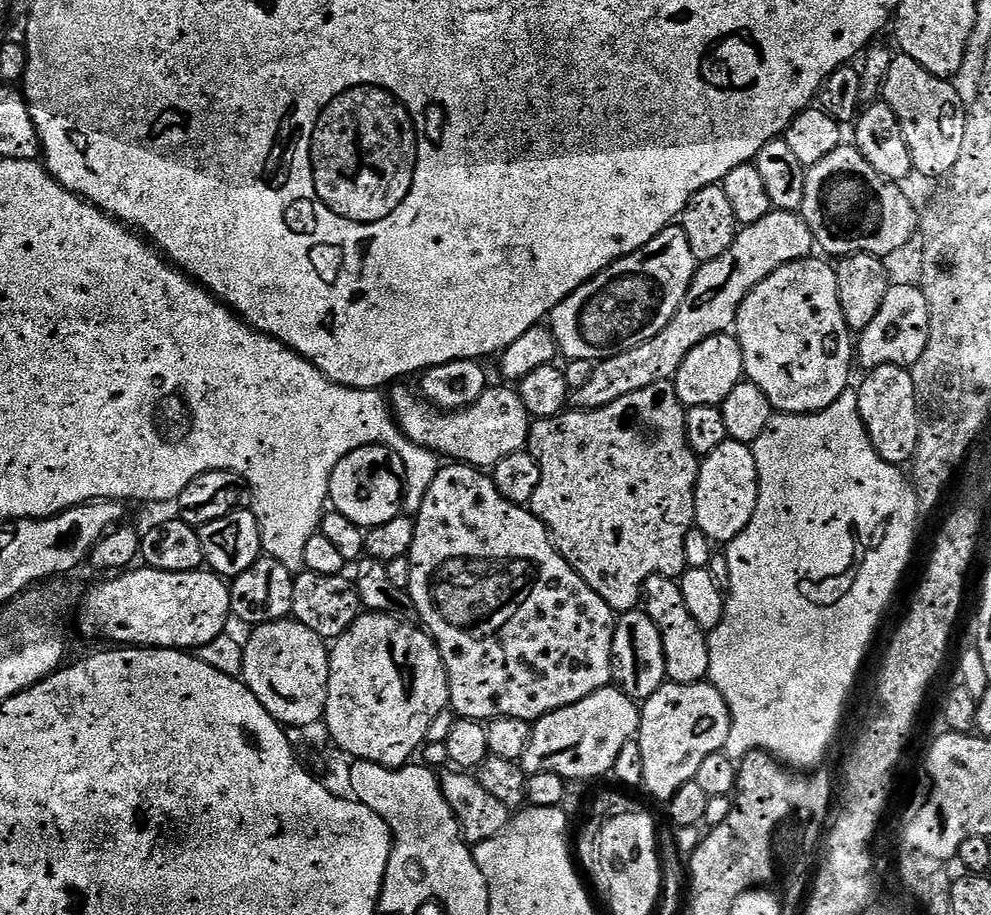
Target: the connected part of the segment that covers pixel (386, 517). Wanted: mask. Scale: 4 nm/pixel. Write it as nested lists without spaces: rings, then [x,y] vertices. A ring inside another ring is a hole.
[[[382,444],[362,446],[346,454],[346,458],[342,458],[338,466],[334,466],[328,487],[331,507],[346,514],[346,518],[350,518],[350,522],[354,522],[359,528],[367,530],[382,526],[382,522],[390,522],[390,518],[401,515],[404,479],[404,463],[396,452],[391,452]]]

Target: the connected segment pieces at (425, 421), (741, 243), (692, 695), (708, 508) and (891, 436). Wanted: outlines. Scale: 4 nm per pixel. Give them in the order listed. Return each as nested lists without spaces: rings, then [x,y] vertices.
[[[400,382],[391,389],[390,407],[392,415],[404,436],[429,454],[437,452],[440,456],[461,464],[470,464],[473,468],[491,470],[506,454],[522,452],[528,446],[530,417],[522,402],[519,391],[490,386],[478,398],[476,404],[461,408],[459,412],[437,411],[424,399],[415,387],[407,388]]]
[[[774,210],[758,222],[743,225],[737,231],[734,242],[730,246],[730,250],[726,250],[726,254],[713,260],[705,260],[697,267],[696,277],[692,280],[692,285],[682,306],[678,306],[674,318],[670,318],[669,324],[676,324],[676,364],[682,366],[686,354],[690,354],[690,350],[694,350],[694,346],[701,344],[706,338],[717,336],[720,332],[728,332],[735,325],[736,315],[742,302],[761,282],[770,278],[770,274],[774,274],[782,266],[792,264],[796,260],[809,259],[813,252],[812,231],[800,212]]]
[[[666,682],[646,701],[640,709],[640,730],[638,743],[642,750],[643,791],[648,791],[656,800],[667,802],[686,786],[686,782],[696,779],[698,766],[710,754],[722,752],[726,738],[730,738],[732,715],[722,698],[722,694],[711,682],[702,684],[673,684]]]
[[[727,440],[714,450],[714,454],[700,460],[700,473],[696,479],[696,523],[695,527],[702,530],[702,534],[709,536],[717,545],[727,546],[731,540],[738,538],[742,530],[754,518],[754,510],[758,506],[758,466],[754,462],[751,447],[737,440]]]
[[[893,364],[878,366],[855,389],[858,394],[858,410],[866,426],[866,434],[886,462],[904,466],[916,455],[920,437],[920,411],[914,394],[914,378],[911,371]]]

